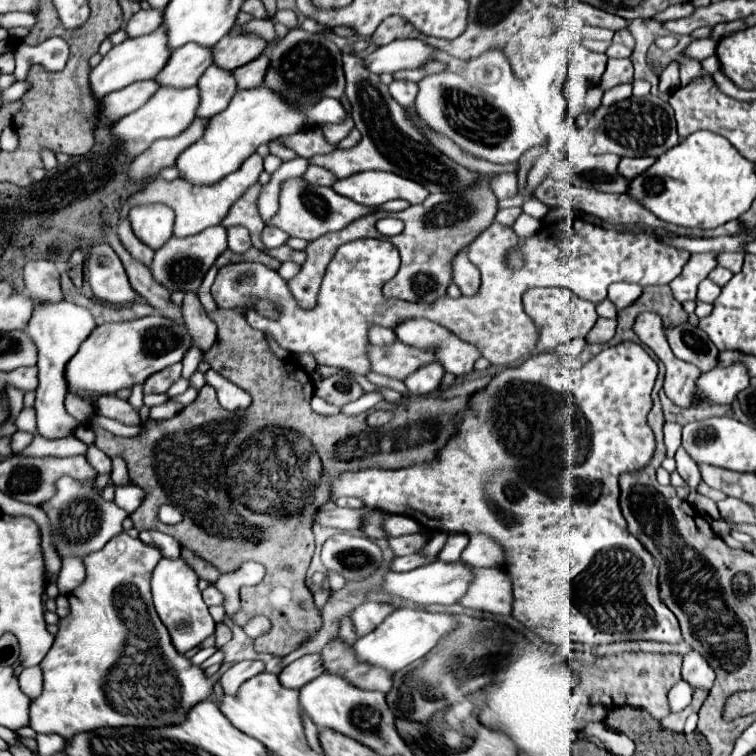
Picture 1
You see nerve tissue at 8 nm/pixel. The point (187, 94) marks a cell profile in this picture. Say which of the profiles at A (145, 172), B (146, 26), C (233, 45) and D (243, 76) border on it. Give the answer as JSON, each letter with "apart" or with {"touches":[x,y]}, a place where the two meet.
{"A":{"touches":[165,137]},"B":"apart","C":"apart","D":"apart"}

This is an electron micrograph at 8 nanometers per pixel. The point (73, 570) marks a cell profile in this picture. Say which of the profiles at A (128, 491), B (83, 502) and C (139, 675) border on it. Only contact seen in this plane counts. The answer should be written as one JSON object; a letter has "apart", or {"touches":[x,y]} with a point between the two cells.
{"A":"apart","B":{"touches":[74,557]},"C":{"touches":[84,578]}}

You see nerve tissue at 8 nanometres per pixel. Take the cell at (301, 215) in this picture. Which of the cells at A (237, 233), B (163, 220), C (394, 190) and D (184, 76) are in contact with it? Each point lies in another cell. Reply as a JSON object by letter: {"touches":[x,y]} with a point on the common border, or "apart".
{"A":"apart","B":"apart","C":{"touches":[351,199]},"D":"apart"}

